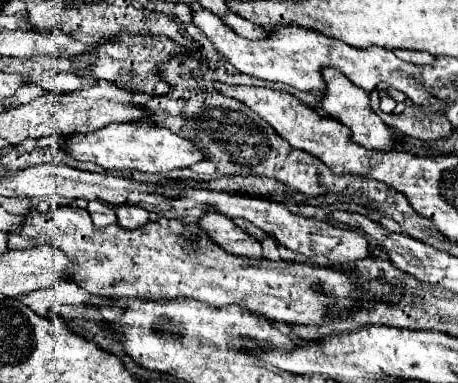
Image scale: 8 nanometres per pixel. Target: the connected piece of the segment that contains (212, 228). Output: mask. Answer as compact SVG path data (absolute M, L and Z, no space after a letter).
M208 208L204 212L204 216L198 220L198 226L222 250L236 254L236 256L262 258L260 242L256 242L252 236L248 236L244 230L240 230L230 218L222 216L216 208Z

